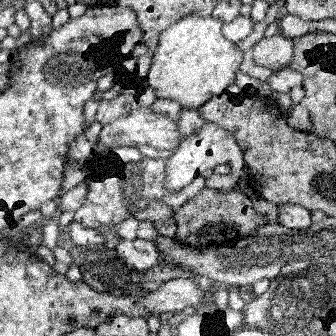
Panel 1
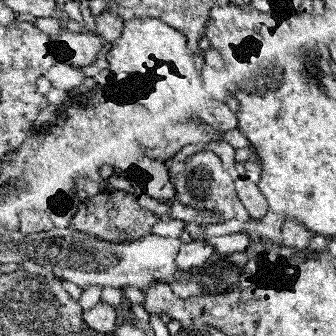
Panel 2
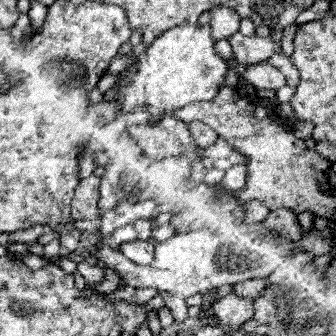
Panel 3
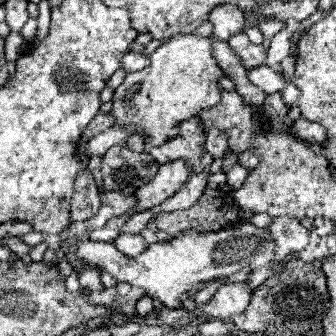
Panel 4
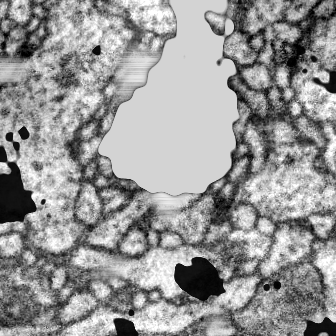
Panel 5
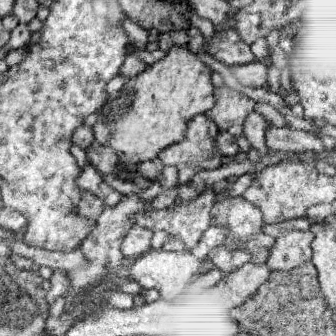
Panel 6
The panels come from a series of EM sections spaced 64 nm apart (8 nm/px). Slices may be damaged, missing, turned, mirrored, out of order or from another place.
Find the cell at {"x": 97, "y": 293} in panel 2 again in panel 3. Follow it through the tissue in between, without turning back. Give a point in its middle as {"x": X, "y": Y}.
{"x": 249, "y": 291}

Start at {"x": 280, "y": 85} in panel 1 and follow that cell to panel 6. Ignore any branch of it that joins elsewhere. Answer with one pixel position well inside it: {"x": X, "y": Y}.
{"x": 254, "y": 75}

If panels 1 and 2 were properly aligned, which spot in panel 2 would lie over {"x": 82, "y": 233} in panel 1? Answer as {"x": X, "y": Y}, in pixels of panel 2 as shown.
{"x": 246, "y": 236}

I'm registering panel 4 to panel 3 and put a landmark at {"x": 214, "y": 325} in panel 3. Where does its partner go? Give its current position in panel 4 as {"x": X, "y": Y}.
{"x": 209, "y": 321}

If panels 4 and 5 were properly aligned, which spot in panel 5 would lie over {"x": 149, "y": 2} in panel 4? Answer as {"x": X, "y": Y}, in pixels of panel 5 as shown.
{"x": 149, "y": 2}

